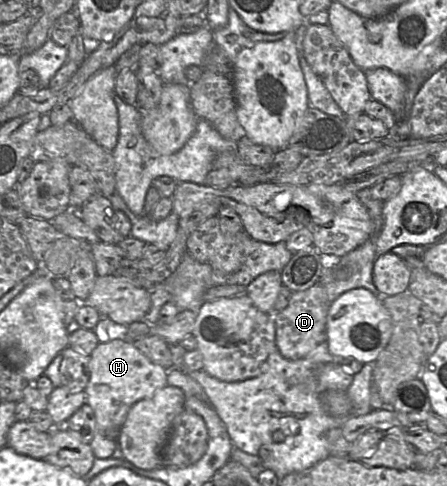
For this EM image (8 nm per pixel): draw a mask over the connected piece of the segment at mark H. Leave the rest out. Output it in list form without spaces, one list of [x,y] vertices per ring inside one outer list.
[[[121,335],[96,346],[89,356],[89,382],[85,388],[86,404],[94,411],[95,434],[90,442],[94,456],[112,457],[125,418],[138,401],[151,397],[167,385],[168,370],[151,362],[133,344]]]

